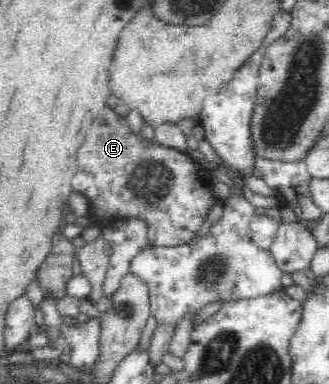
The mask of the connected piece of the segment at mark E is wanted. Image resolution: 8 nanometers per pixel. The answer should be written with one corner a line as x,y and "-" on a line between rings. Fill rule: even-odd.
106,107
85,135
85,140
75,153
76,173
71,181
74,192
88,197
90,215
97,215
112,221
132,216
142,216
148,222
148,241
156,246
179,246
190,243
198,236
200,227
206,221
208,211
219,201
214,195
213,181
209,170
185,152
162,147
140,140
128,129
127,118
119,119
113,109

